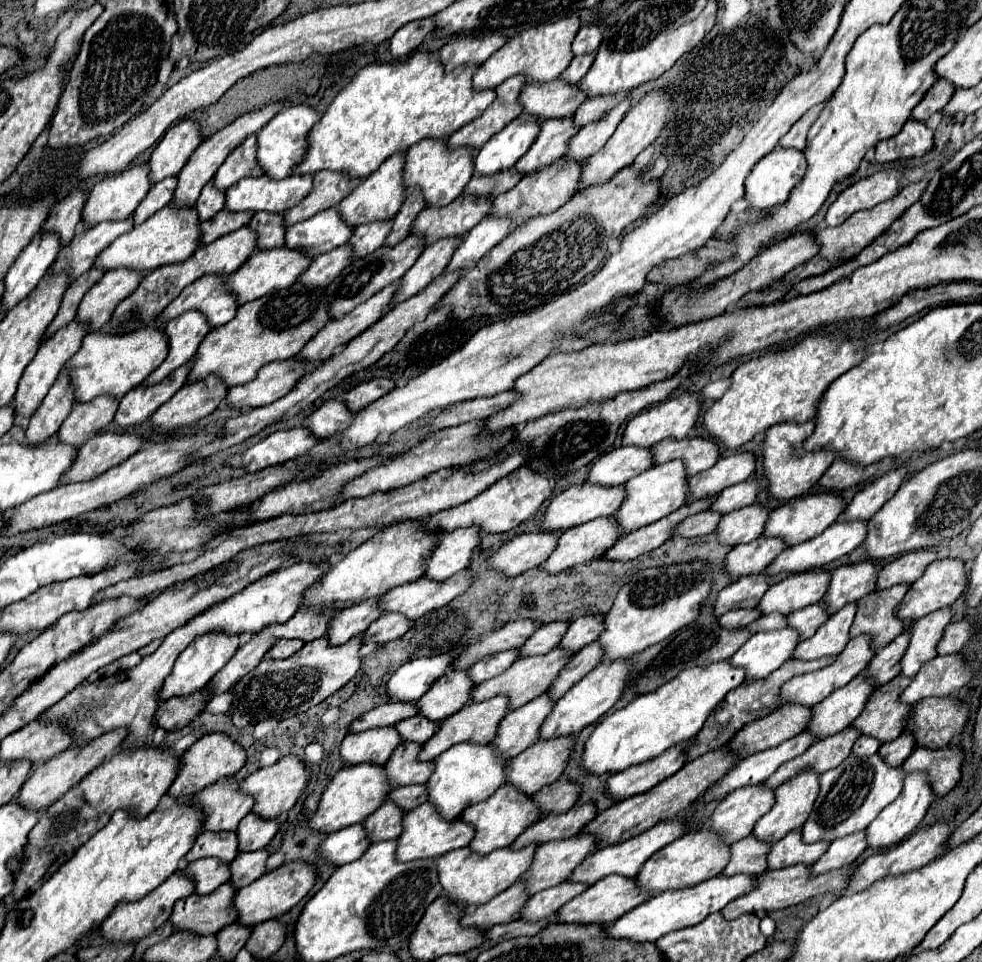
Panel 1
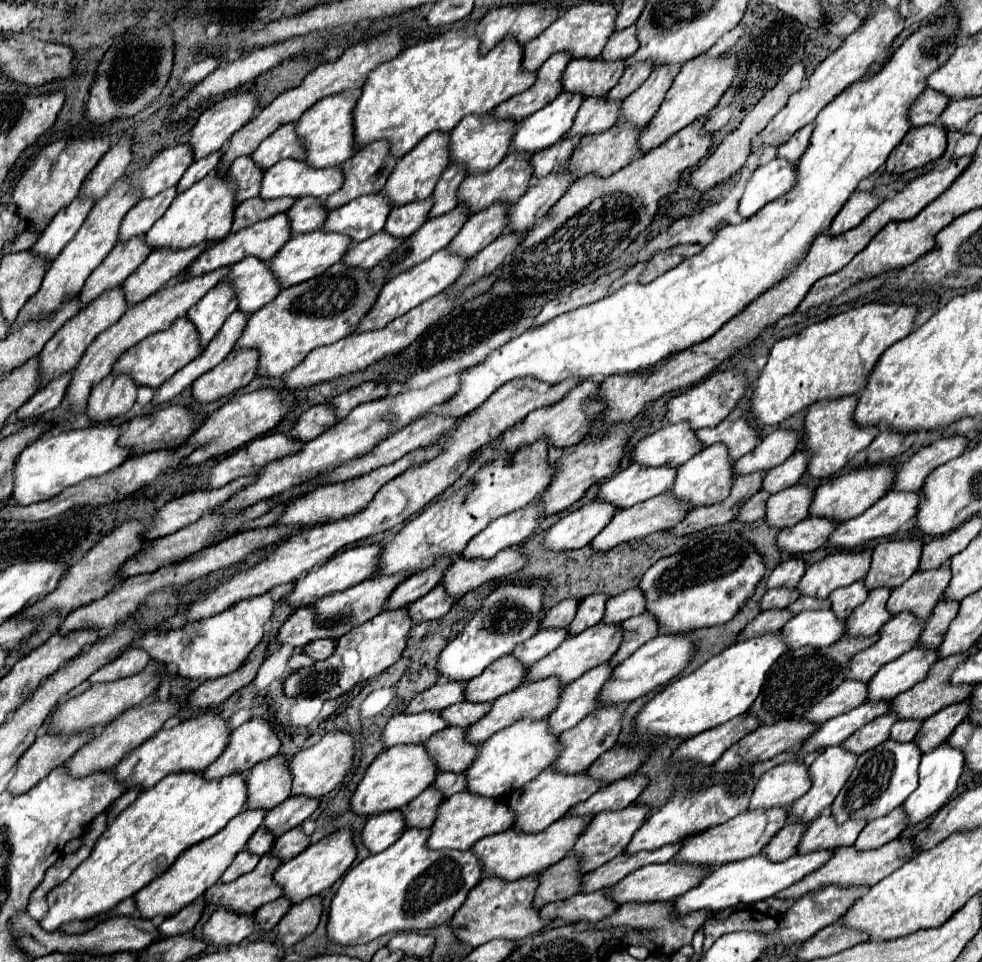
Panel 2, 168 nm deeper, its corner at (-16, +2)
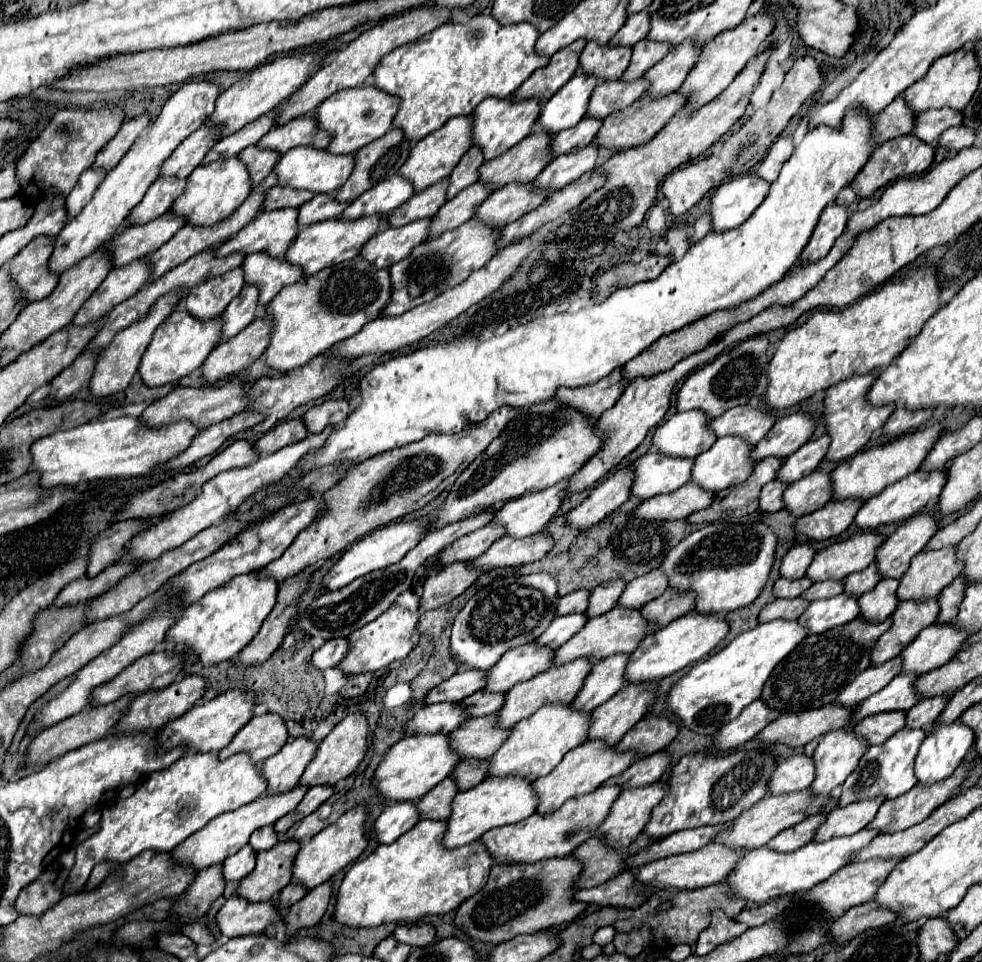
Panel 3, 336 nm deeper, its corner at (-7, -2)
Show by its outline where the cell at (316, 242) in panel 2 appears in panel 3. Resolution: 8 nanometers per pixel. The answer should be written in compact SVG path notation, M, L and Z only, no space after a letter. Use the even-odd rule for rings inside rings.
M371 215L371 217L363 217L363 219L343 219L343 217L337 217L337 219L327 219L323 223L315 223L311 227L303 227L297 235L297 239L291 243L291 247L287 249L285 253L285 259L291 261L293 265L299 265L303 267L305 275L315 275L317 271L325 269L325 267L331 267L335 263L341 263L341 261L347 261L347 259L355 259L363 245L373 237L377 235L387 223L387 217L385 215Z

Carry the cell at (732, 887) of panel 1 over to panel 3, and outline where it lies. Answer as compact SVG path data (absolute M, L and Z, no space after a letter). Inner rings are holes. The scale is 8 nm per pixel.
M861 829L859 833L855 833L851 837L835 837L835 839L823 841L823 843L807 843L805 847L795 849L791 853L779 853L779 851L771 851L767 847L751 849L739 861L737 869L727 877L727 883L737 897L743 897L753 903L765 903L779 895L809 891L815 885L829 879L835 871L839 871L841 867L851 863L851 857L855 853L859 853L863 847L867 847L877 835L879 835L877 829L873 829L873 831Z

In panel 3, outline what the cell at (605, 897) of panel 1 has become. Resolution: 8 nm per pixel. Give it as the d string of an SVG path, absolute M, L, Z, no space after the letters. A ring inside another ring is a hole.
M709 843L707 847L701 847L691 853L681 853L681 855L671 855L667 859L657 859L647 865L643 865L637 873L639 883L647 883L651 887L663 889L663 887L677 887L677 889L699 889L707 887L713 883L721 883L739 863L739 859L747 851L735 849L735 847L725 847L721 843Z

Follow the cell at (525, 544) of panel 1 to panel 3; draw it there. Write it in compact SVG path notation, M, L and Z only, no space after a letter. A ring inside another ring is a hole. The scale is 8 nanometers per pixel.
M627 465L613 471L611 477L605 477L597 487L591 489L589 497L579 507L567 513L567 523L577 529L587 529L621 507L629 499L631 483L635 479L631 471L631 465Z

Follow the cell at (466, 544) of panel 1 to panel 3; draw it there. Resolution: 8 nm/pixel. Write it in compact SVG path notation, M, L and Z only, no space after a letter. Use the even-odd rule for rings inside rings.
M561 479L559 483L543 491L521 495L519 499L505 503L505 507L497 511L493 521L503 525L507 535L511 537L527 537L531 533L537 533L545 529L559 511L567 495L567 487L569 479Z

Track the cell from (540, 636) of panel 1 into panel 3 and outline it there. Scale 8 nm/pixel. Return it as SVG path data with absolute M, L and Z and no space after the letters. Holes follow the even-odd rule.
M613 579L613 581L601 583L599 587L595 587L591 591L587 615L597 617L597 615L603 615L609 609L613 609L619 601L619 595L625 591L625 587L627 587L627 583L623 583L623 579Z

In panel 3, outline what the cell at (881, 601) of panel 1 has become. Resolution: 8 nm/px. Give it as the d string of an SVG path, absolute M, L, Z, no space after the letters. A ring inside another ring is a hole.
M957 547L919 551L911 559L911 567L903 575L897 595L899 601L937 597L955 577L963 571L963 563L957 561Z

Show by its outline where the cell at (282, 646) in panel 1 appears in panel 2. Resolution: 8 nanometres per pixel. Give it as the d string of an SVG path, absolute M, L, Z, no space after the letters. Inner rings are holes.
M316 639L304 647L304 653L312 659L326 659L328 655L332 655L332 651L334 651L332 639Z

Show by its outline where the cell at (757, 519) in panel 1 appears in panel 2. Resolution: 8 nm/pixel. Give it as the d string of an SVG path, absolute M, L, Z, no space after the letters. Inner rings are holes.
M794 485L782 489L766 501L766 517L764 521L770 527L784 529L792 527L798 521L808 517L808 503L812 501L812 489L804 485Z

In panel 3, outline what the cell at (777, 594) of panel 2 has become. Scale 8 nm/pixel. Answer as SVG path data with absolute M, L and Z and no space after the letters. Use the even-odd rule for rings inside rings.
M781 577L781 579L777 579L773 593L779 599L783 599L783 597L793 599L793 597L799 597L803 591L807 591L811 585L813 585L813 581L809 577L801 577L801 579L793 579L793 581Z

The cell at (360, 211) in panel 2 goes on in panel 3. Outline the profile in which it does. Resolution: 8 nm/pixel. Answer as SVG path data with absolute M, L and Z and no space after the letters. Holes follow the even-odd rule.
M393 175L357 197L341 217L359 219L367 215L387 215L395 207L409 201L413 195L413 183L409 179L403 179L401 175Z

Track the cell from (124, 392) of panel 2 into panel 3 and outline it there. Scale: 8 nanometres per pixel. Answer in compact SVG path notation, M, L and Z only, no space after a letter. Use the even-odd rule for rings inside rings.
M171 291L171 293L163 295L163 297L159 297L143 319L139 319L137 323L133 323L131 327L127 327L127 329L123 329L123 331L119 331L119 333L115 335L115 339L111 341L111 345L109 345L109 347L103 351L103 355L99 357L97 367L95 367L95 373L93 373L93 377L91 377L89 389L91 389L93 397L105 399L105 397L115 395L117 391L125 391L125 387L129 385L129 381L133 379L133 375L135 375L135 371L137 371L137 367L139 367L139 361L141 361L141 357L143 357L147 345L151 343L153 331L177 309L177 305L179 305L181 299L183 299L183 291Z

